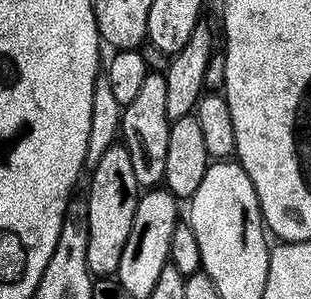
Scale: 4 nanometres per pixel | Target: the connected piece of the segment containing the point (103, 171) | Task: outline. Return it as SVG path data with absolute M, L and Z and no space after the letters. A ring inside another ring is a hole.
M121 143L111 144L105 155L101 155L97 167L89 170L89 176L91 182L87 185L85 197L85 204L89 207L87 266L92 278L110 278L118 274L121 251L125 251L129 231L133 231L133 215L137 215L141 187L137 183L137 174L133 171L129 151Z

